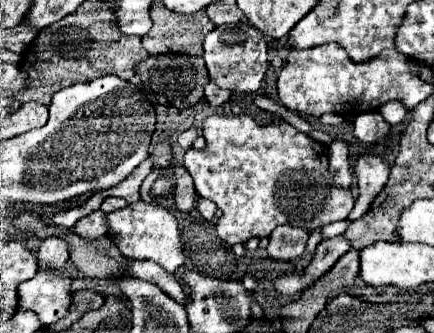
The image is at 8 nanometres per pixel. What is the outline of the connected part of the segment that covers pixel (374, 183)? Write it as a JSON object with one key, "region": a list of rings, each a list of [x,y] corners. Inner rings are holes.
{"region":[[[362,154],[358,158],[358,162],[354,166],[354,172],[356,172],[356,178],[358,178],[360,196],[356,198],[354,210],[350,212],[348,220],[358,220],[362,214],[368,212],[372,200],[386,186],[390,168],[392,166],[382,156],[378,156],[378,154]]]}

